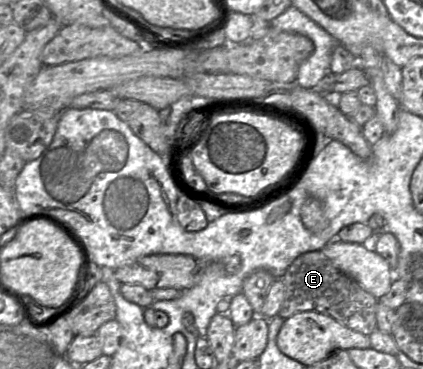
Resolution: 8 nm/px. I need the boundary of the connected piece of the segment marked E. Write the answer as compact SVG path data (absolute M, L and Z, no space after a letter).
M321 250L298 256L281 280L284 284L284 299L278 313L281 318L287 319L299 312L318 312L365 335L377 329L376 309L379 300L337 269Z

